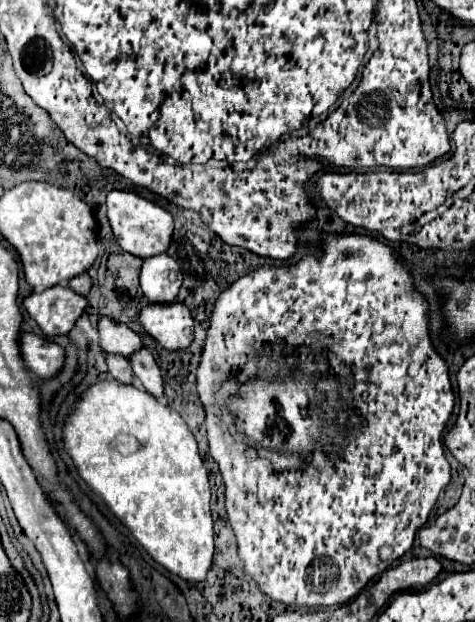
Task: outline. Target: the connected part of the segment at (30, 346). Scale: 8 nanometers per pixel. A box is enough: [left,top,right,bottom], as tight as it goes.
[19,331,65,379]

